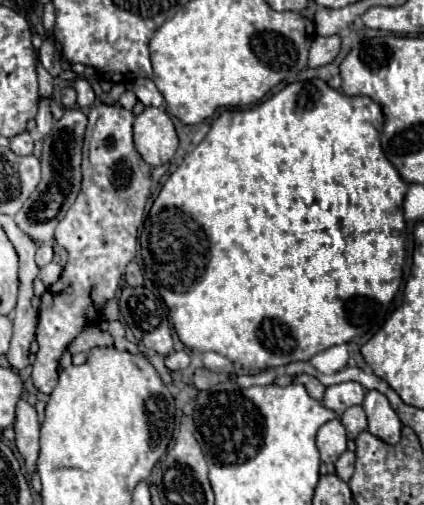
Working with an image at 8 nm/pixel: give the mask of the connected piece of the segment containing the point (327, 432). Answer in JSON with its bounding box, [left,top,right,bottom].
[316,419,346,465]

